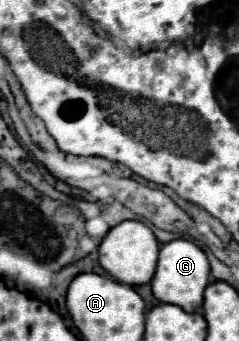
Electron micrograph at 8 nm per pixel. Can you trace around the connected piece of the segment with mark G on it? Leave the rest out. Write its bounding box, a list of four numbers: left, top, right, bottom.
[151,238,209,312]

